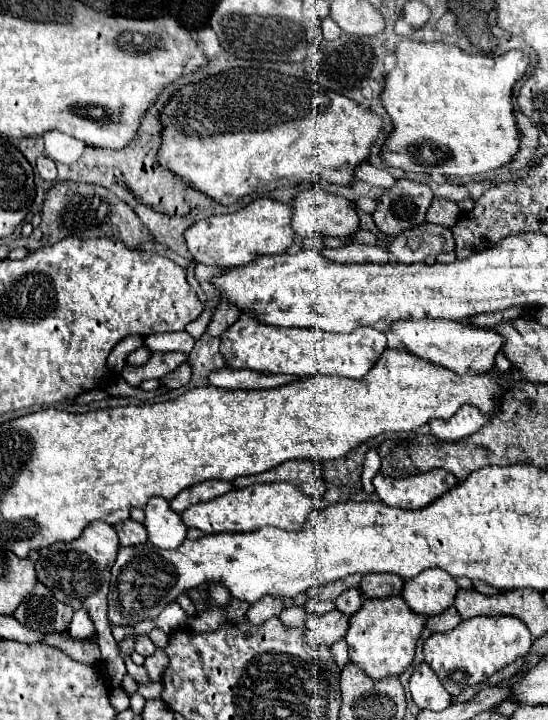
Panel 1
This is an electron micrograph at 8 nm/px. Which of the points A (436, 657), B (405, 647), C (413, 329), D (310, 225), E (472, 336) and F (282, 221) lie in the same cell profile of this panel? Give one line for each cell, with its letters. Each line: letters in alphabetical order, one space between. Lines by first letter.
A
B
C E
D
F

